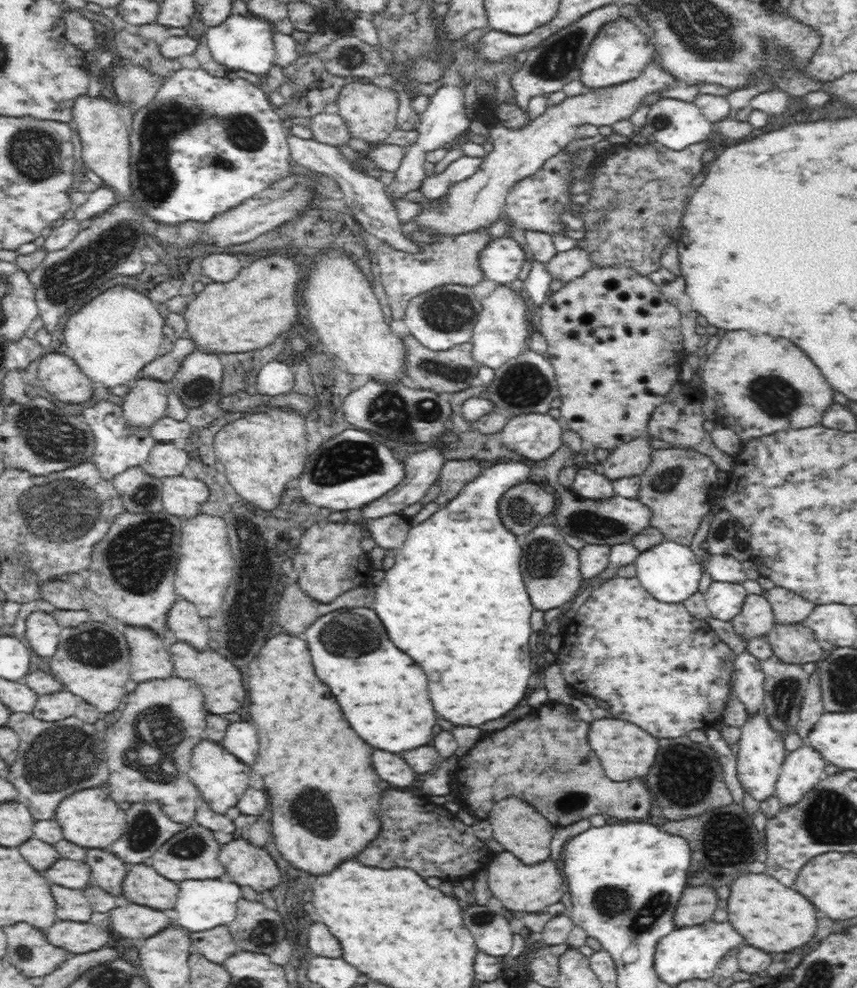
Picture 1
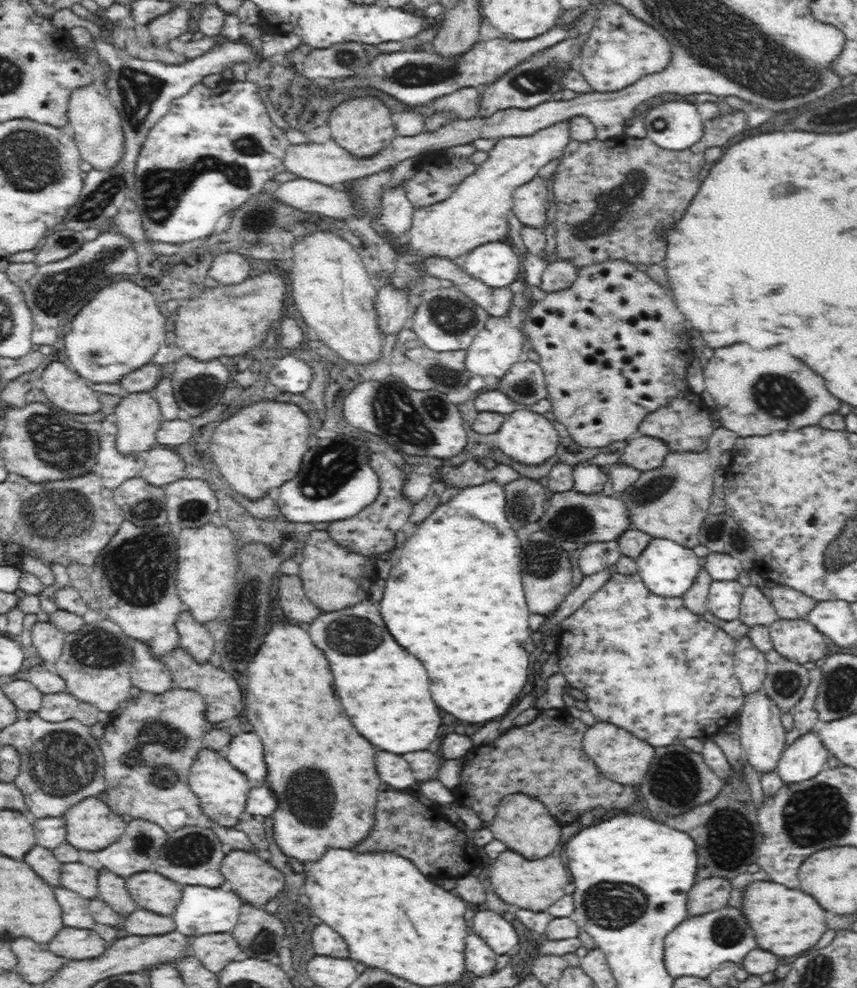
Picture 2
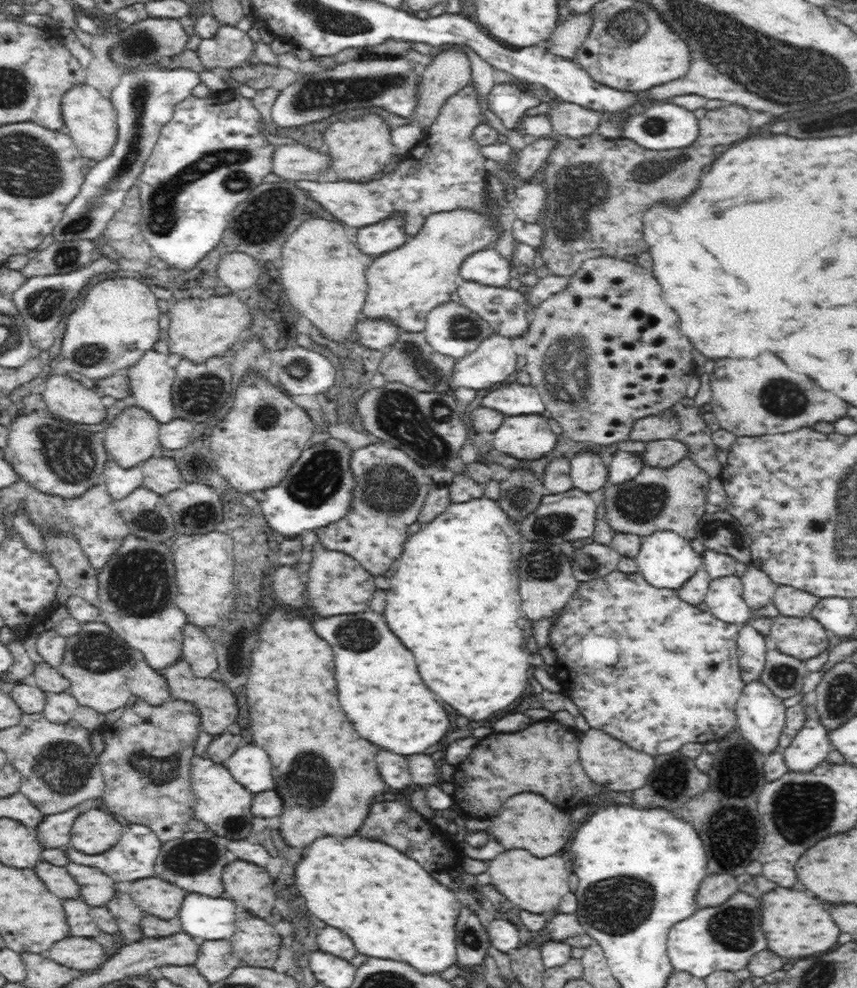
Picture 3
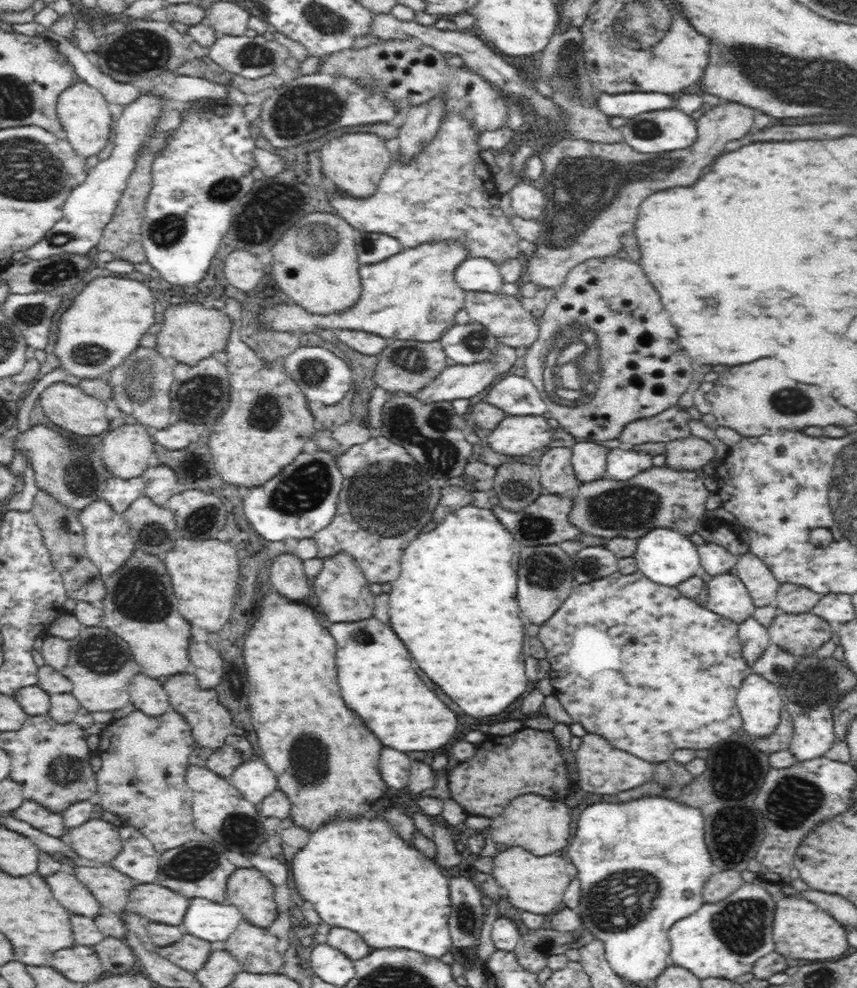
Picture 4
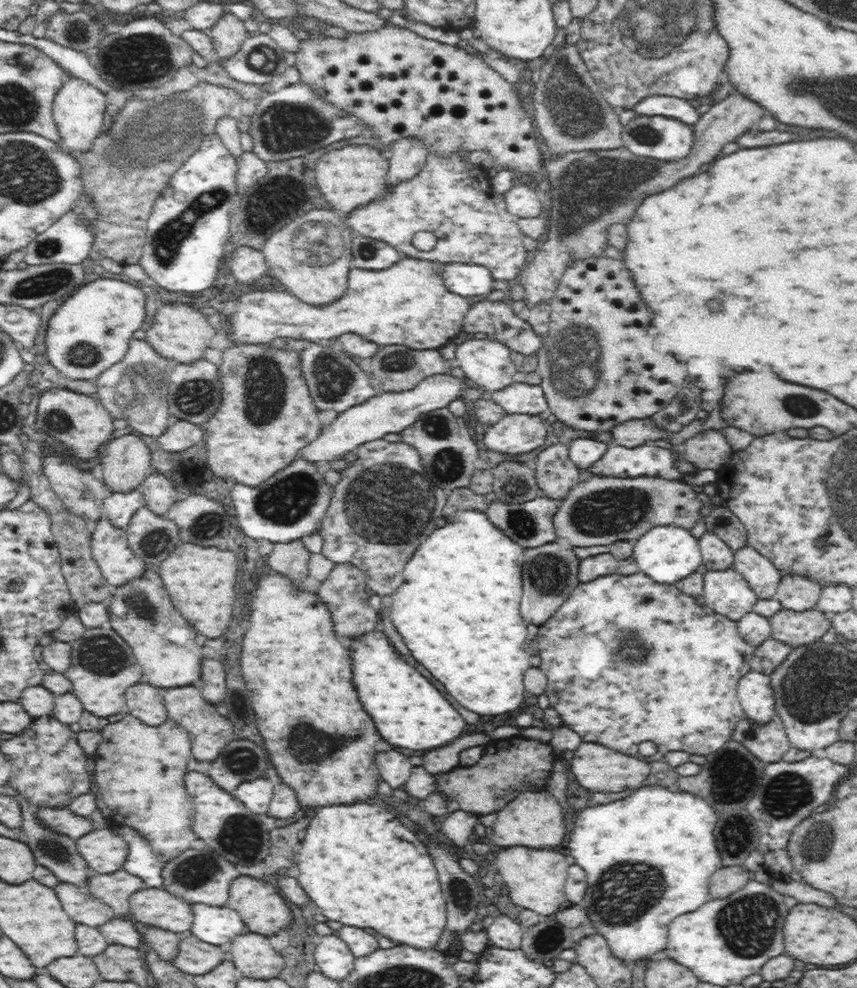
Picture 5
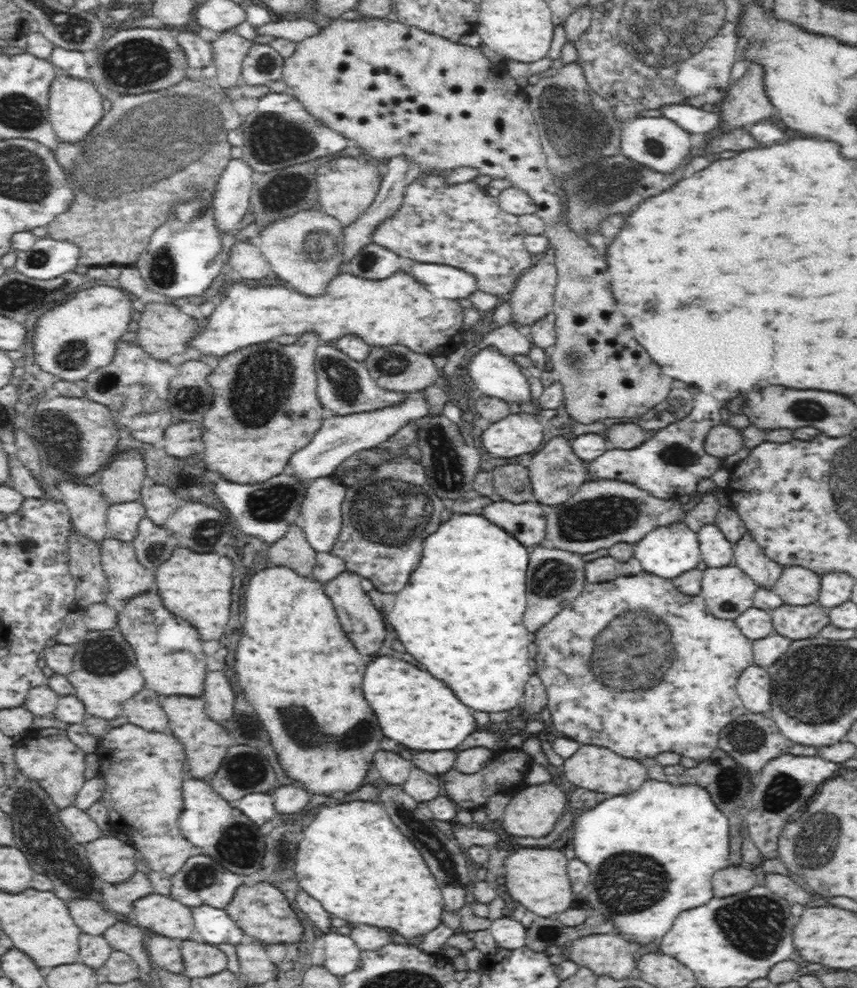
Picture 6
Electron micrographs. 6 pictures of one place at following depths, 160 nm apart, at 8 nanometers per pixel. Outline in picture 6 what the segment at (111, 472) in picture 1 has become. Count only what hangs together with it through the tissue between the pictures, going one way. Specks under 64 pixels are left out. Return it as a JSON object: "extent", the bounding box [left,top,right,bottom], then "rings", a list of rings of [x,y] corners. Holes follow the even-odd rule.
{"extent":[107,501,145,543],"rings":[[[140,501],[112,505],[107,514],[107,537],[132,543],[145,518],[145,507]]]}

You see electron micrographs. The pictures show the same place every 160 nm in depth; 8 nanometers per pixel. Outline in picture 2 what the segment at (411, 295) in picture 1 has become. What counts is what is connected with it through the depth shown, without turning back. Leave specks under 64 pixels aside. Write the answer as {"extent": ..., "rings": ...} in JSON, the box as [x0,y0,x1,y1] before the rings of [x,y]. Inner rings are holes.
{"extent":[375,287,411,336],"rings":[[[391,287],[380,288],[375,300],[375,315],[378,330],[382,336],[398,334],[403,328],[408,328],[411,313],[406,295],[394,291]]]}

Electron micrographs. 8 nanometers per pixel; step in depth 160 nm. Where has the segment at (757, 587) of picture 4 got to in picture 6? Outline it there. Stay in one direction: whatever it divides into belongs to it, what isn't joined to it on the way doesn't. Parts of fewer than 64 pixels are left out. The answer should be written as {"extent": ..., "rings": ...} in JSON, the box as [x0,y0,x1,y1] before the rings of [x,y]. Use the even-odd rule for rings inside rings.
{"extent":[733,533,783,587],"rings":[[[750,533],[733,544],[733,564],[754,579],[758,586],[765,587],[773,587],[783,571],[778,562],[763,552],[761,545]]]}

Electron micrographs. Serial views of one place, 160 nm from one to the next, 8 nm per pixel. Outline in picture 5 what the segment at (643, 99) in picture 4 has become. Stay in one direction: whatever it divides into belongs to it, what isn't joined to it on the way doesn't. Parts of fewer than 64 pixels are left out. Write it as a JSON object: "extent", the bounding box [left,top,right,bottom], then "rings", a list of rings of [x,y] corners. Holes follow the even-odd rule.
{"extent":[632,96,701,127],"rings":[[[650,96],[641,103],[637,103],[637,107],[632,110],[637,116],[665,116],[690,127],[693,127],[701,116],[690,101],[674,96]]]}

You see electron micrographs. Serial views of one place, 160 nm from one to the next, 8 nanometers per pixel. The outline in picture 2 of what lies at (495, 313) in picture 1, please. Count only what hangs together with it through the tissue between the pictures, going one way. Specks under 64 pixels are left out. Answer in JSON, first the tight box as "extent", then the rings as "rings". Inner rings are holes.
{"extent":[464,316,526,378],"rings":[[[509,316],[504,318],[488,318],[486,328],[478,332],[472,344],[466,349],[464,366],[471,376],[482,376],[482,378],[500,378],[506,376],[506,372],[519,362],[518,356],[522,352],[522,346],[526,341],[525,335],[520,327],[516,328],[510,324]]]}

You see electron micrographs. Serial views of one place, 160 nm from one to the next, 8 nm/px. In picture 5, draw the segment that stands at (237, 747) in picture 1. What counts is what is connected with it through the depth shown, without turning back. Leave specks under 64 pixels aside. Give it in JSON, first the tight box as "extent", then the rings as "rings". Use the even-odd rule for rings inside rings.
{"extent":[232,778,275,816],"rings":[[[259,778],[259,780],[242,784],[232,795],[256,816],[268,814],[274,783],[275,781],[270,778]]]}

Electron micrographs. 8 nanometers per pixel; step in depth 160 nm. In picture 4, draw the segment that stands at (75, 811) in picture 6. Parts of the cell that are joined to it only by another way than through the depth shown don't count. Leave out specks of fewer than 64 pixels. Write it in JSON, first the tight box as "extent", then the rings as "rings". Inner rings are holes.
{"extent":[12,800,72,839],"rings":[[[24,800],[22,806],[12,812],[12,816],[18,820],[28,822],[44,834],[58,839],[67,839],[72,829],[66,827],[62,813],[49,811],[42,805],[30,800]]]}

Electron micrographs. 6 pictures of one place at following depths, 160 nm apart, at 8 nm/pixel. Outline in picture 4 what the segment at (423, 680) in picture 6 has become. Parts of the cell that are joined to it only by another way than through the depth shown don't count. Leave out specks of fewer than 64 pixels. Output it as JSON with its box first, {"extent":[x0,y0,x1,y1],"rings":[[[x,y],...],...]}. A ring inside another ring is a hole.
{"extent":[330,617,458,752],"rings":[[[375,617],[354,620],[350,623],[332,624],[330,632],[338,642],[338,678],[344,690],[344,700],[354,708],[370,726],[370,730],[382,740],[384,746],[396,748],[400,752],[426,752],[446,746],[458,730],[458,716],[452,712],[440,698],[422,682],[422,678],[414,672],[412,662],[408,658],[408,650],[394,634],[390,626]]]}

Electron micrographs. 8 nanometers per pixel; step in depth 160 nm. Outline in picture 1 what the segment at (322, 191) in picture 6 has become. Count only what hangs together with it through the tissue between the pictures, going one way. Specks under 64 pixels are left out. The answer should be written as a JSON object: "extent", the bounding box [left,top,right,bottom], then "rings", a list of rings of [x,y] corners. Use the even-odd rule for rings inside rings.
{"extent":[334,82,399,146],"rings":[[[355,82],[344,86],[334,103],[337,106],[337,115],[346,125],[349,138],[362,140],[368,146],[374,146],[384,142],[394,130],[397,130],[399,97],[394,91],[374,86],[374,83]]]}

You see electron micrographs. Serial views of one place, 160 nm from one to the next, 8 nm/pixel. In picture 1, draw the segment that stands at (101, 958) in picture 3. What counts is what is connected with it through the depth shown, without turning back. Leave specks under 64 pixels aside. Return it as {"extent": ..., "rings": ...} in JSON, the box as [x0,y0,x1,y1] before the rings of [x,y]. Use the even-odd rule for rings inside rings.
{"extent":[44,920,110,954],"rings":[[[57,920],[44,935],[50,944],[60,950],[72,954],[86,954],[105,947],[106,942],[110,940],[108,933],[109,931],[102,930],[90,922]]]}

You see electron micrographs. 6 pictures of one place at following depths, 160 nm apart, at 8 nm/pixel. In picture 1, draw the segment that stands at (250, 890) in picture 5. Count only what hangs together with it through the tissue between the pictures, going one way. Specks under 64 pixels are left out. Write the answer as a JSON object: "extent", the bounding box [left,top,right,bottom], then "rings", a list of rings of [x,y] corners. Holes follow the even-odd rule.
{"extent":[219,838,282,894],"rings":[[[243,838],[222,846],[219,861],[232,883],[253,888],[258,894],[272,890],[280,884],[282,874],[266,849],[252,846]]]}

